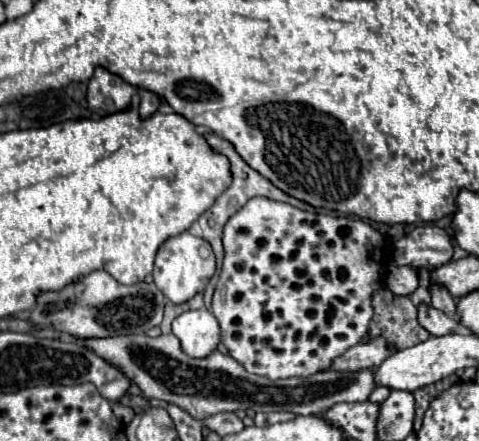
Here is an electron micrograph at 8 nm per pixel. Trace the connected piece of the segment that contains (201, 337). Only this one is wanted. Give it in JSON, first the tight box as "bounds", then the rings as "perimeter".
{"bounds":[173,309,221,357],"perimeter":[[[209,309],[187,311],[173,321],[173,335],[191,357],[209,357],[221,343],[221,327]]]}

